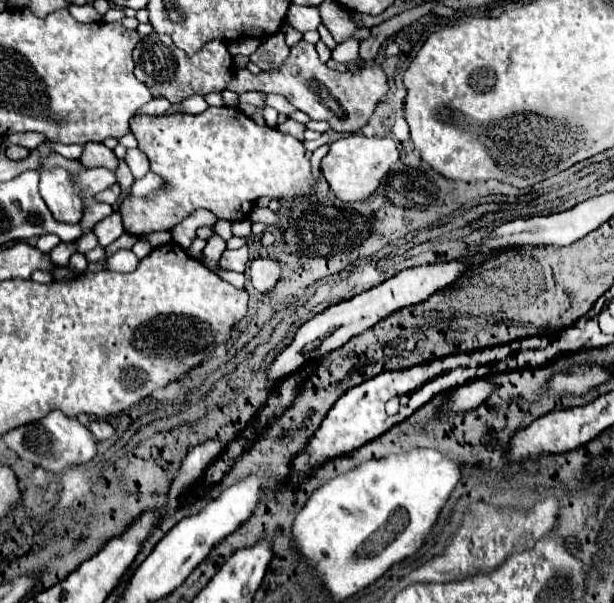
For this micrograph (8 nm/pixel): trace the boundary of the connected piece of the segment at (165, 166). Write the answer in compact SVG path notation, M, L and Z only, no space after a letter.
M222 106L222 108L208 108L206 112L198 114L198 116L190 116L190 114L166 114L166 116L134 116L130 120L130 130L136 134L138 138L138 148L148 156L150 160L150 170L156 172L162 180L164 180L164 186L158 188L152 196L144 196L144 198L136 198L132 194L128 194L124 200L122 200L122 206L120 206L120 214L122 214L122 220L124 220L124 230L134 234L134 236L140 236L140 234L148 234L148 232L158 232L158 230L172 230L182 218L186 218L188 214L192 214L194 210L198 208L206 208L210 210L216 218L222 218L222 220L230 220L230 222L236 222L236 220L246 220L250 210L254 208L254 202L260 198L260 196L270 196L270 198L294 198L294 196L302 196L304 192L310 190L310 160L306 158L306 150L302 146L300 140L296 140L294 136L288 136L288 134L282 134L278 132L276 128L270 128L270 126L258 126L254 120L250 120L246 114L242 114L242 110L238 108L230 108L230 106Z

